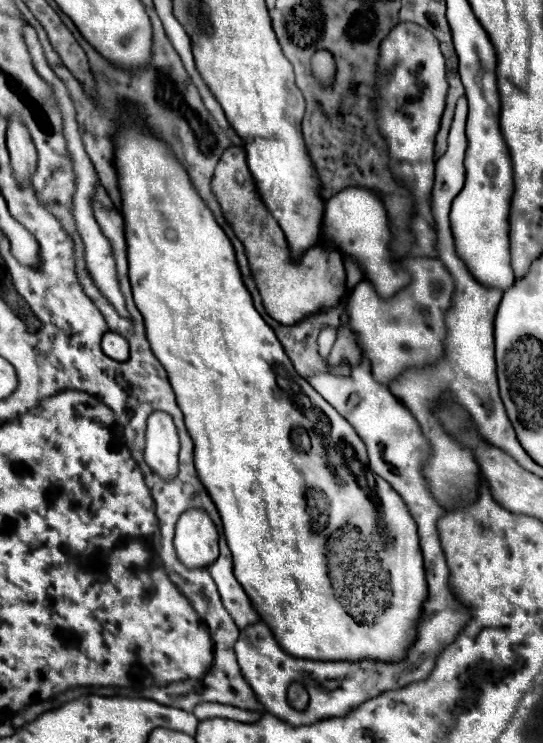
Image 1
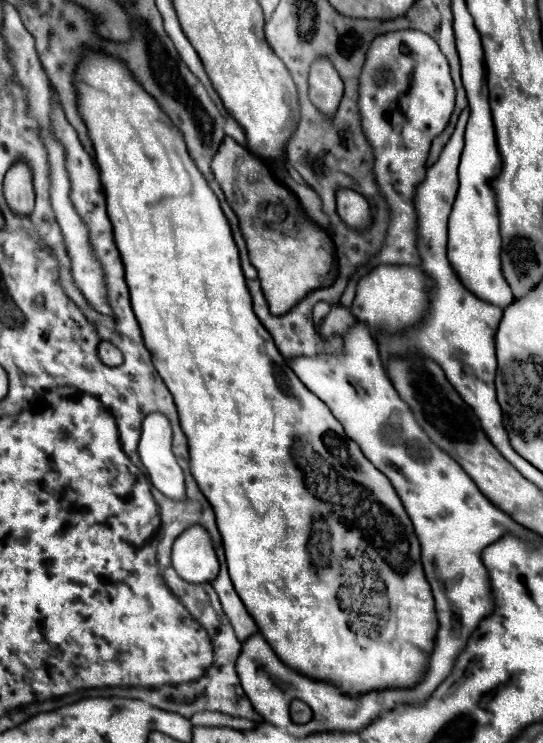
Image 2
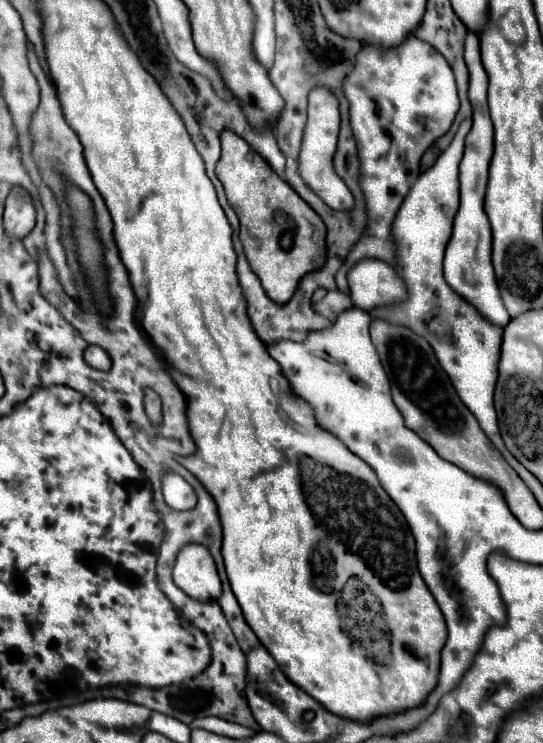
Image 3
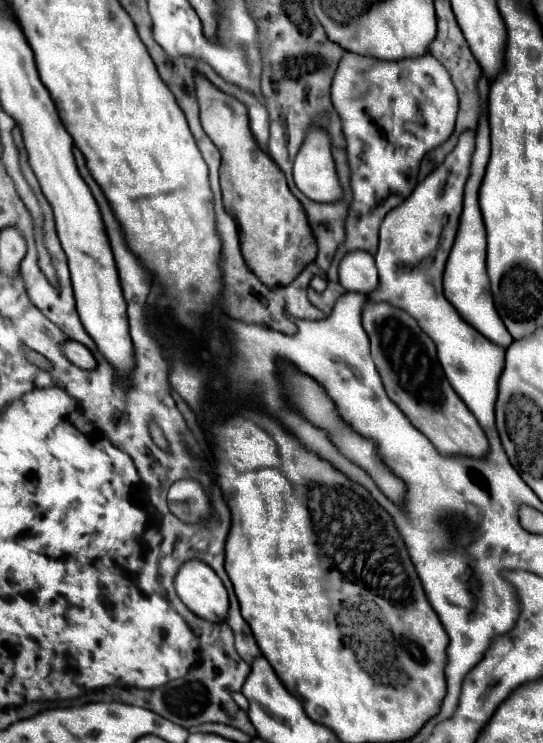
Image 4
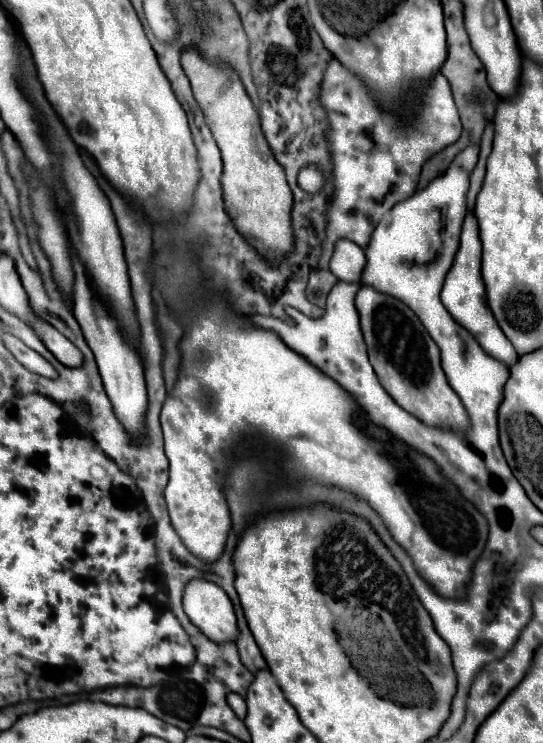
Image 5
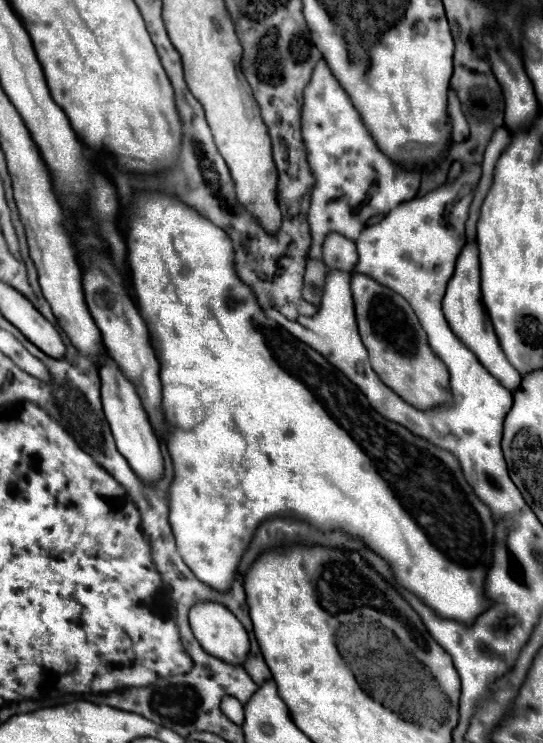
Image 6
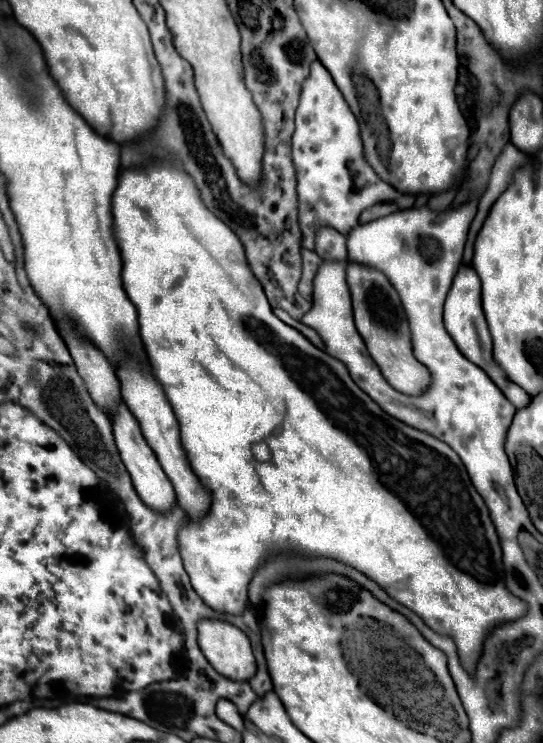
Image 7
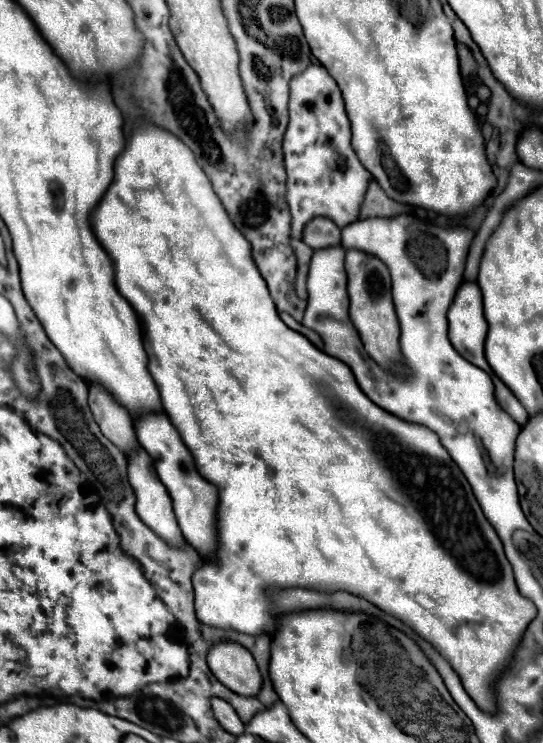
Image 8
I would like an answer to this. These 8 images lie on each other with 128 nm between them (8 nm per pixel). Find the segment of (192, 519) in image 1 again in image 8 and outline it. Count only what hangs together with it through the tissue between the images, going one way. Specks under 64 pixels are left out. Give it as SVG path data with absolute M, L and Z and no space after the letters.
M216 642L210 648L208 664L212 674L232 692L256 698L262 690L262 676L252 654L236 642Z

